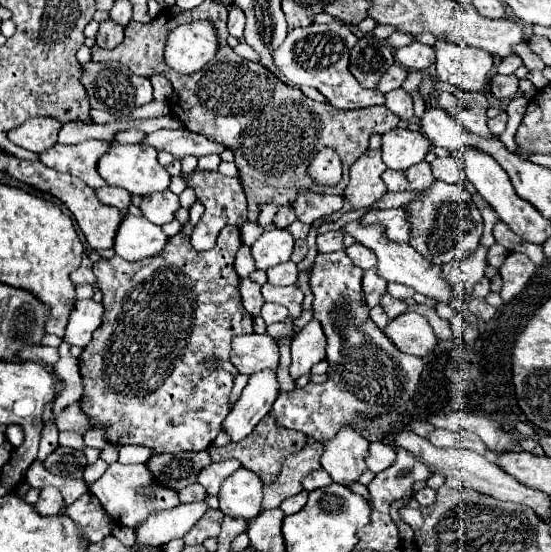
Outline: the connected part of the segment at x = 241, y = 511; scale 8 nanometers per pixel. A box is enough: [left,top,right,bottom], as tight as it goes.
[219,469,261,517]

